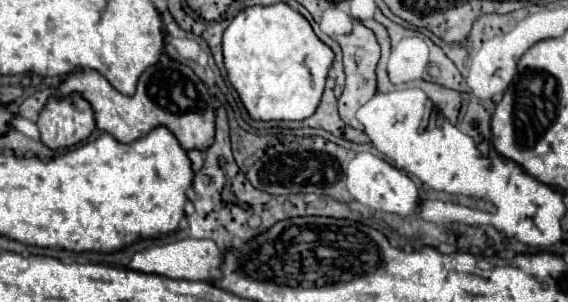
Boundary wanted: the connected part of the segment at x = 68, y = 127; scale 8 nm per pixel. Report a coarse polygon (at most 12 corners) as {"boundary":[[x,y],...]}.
{"boundary":[[80,95],[50,97],[38,119],[52,151],[86,141],[92,109]]}

